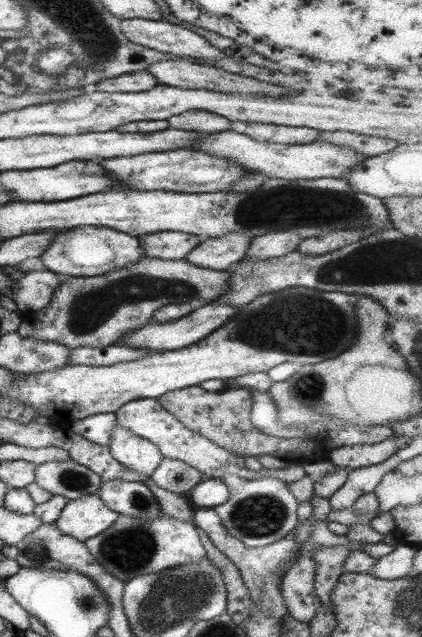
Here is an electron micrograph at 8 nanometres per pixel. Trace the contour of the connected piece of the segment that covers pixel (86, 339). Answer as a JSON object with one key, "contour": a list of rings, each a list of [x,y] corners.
{"contour":[[[143,257],[142,260],[129,264],[128,267],[114,269],[101,276],[71,277],[62,280],[58,289],[54,291],[50,303],[36,313],[26,313],[20,326],[17,328],[18,336],[22,338],[38,339],[46,342],[62,344],[70,351],[80,347],[105,348],[116,344],[126,333],[135,328],[142,328],[151,322],[154,311],[170,304],[196,302],[212,303],[228,291],[228,272],[216,271],[196,267],[188,264],[184,259],[162,260],[160,258]]]}

